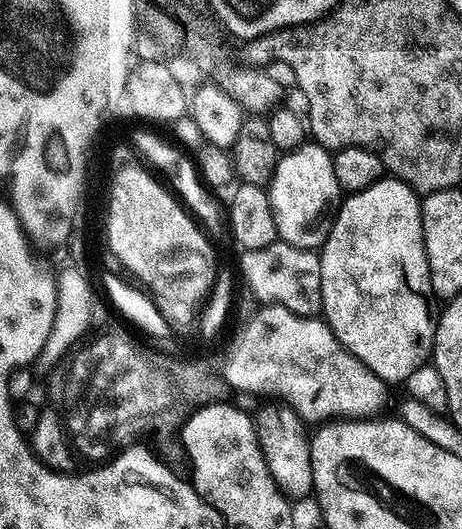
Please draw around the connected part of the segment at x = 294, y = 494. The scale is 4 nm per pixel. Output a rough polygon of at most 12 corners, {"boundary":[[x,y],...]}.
{"boundary":[[293,407],[255,412],[270,477],[289,500],[313,494],[310,431]]}

